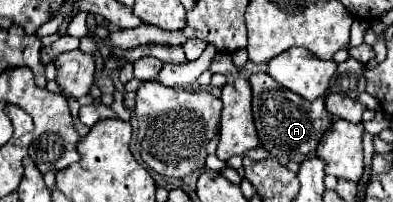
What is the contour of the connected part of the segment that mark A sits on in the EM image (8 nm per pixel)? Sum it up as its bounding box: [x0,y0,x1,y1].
[249,73,333,165]

